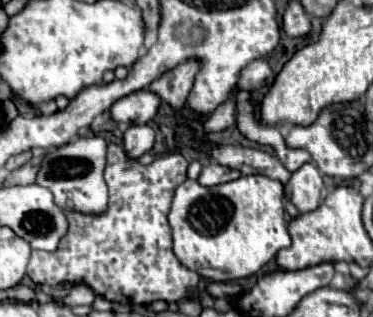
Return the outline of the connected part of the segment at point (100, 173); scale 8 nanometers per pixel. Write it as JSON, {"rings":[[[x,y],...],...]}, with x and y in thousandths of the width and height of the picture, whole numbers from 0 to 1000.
{"rings":[[[268,429],[209,435],[177,461],[139,467],[113,498],[97,580],[123,587],[145,612],[145,637],[177,669],[279,675],[290,644],[279,530],[284,530],[284,442]]]}

